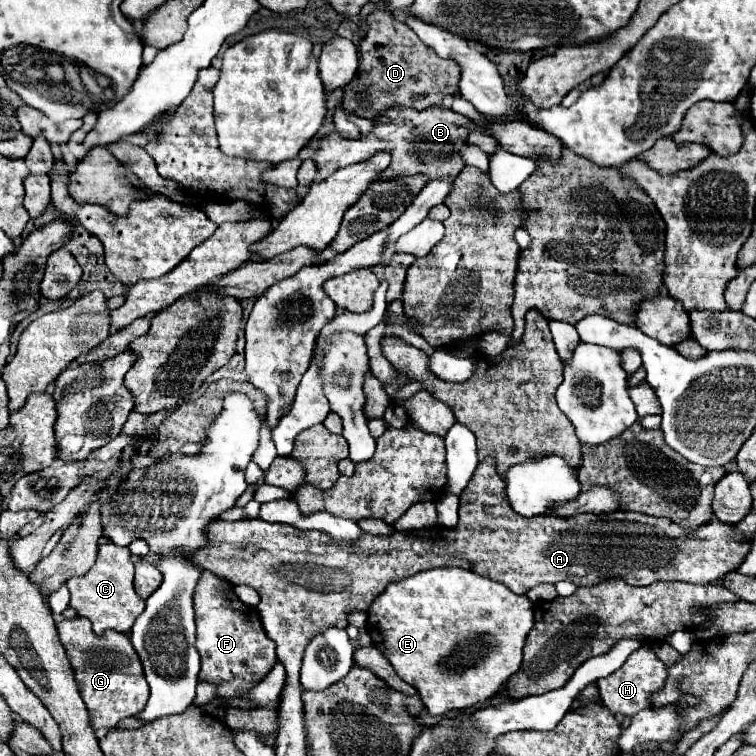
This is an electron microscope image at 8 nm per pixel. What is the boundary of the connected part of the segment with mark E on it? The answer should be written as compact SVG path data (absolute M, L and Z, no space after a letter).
M436 568L436 570L416 572L414 576L408 576L404 580L398 580L398 582L392 582L390 586L386 586L386 590L368 608L368 626L366 628L368 628L368 634L372 636L374 646L390 660L394 670L408 684L412 684L418 690L426 710L432 716L444 716L446 712L468 710L468 708L474 708L478 704L484 704L486 700L490 700L494 694L498 694L504 688L508 678L512 674L516 674L520 664L522 664L522 648L524 648L526 636L528 636L532 626L534 626L534 612L532 612L532 602L528 600L528 596L518 596L510 588L506 588L504 584L498 584L498 582L494 582L490 578L482 578L482 576L478 576L478 574L470 572L470 570L464 570L464 568Z

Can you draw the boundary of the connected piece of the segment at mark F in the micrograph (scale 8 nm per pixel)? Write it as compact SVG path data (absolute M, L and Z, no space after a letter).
M204 572L194 594L194 612L196 612L196 650L202 658L202 668L198 682L214 684L216 698L224 700L226 706L238 710L256 708L248 692L274 668L276 664L276 644L270 640L262 628L258 610L246 606L236 594L234 586L212 574Z

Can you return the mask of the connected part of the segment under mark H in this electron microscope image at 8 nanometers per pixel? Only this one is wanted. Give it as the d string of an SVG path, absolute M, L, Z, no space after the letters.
M640 648L636 650L614 674L600 678L596 682L598 690L600 690L600 700L602 704L614 712L614 714L624 714L624 716L634 716L640 710L648 708L648 696L662 690L664 682L666 682L666 664L660 662L654 654L652 648Z

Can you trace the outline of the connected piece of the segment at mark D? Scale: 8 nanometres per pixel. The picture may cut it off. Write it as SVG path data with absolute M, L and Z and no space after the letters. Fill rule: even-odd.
M376 8L376 10L380 10L378 16L382 16L382 20L366 30L380 30L380 24L386 24L382 28L384 30L382 54L378 57L371 52L361 53L359 46L358 73L344 88L342 94L344 110L374 120L390 106L402 104L402 106L412 106L416 110L422 110L428 108L430 104L440 104L448 94L458 94L460 66L454 60L438 58L436 52L432 52L432 48L428 48L406 24L394 20L390 12L386 12L384 8ZM386 36L388 36L388 46L386 46Z

